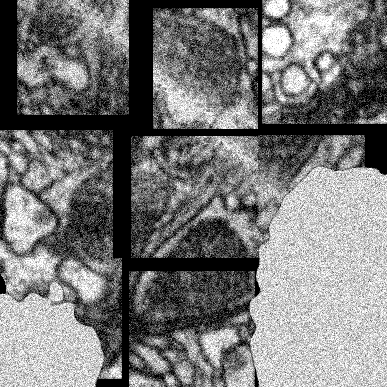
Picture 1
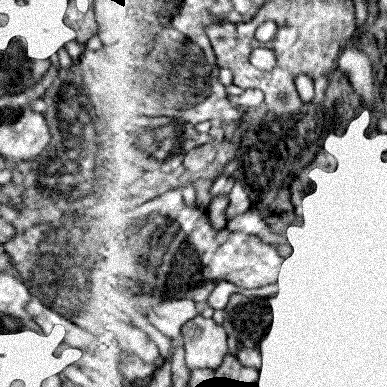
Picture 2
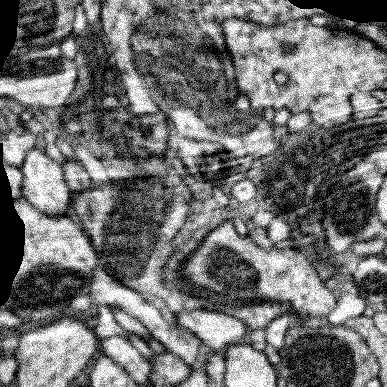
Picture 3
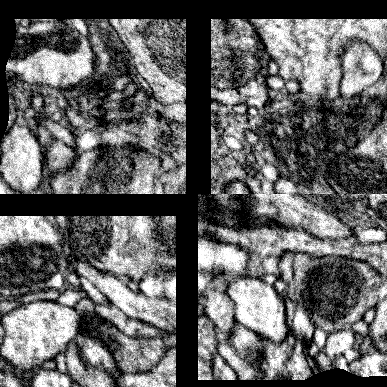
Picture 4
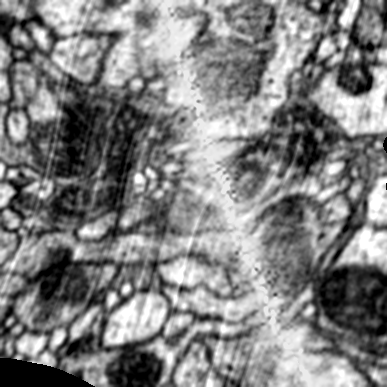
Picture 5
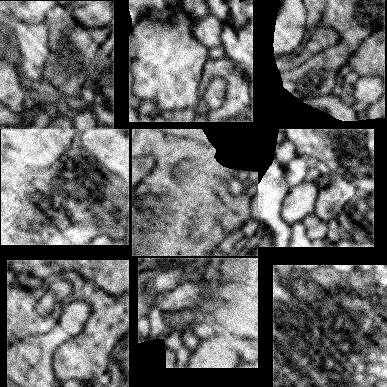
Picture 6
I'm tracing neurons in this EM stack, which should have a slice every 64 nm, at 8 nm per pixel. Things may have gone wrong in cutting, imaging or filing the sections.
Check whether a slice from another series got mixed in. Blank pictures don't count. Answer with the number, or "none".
none

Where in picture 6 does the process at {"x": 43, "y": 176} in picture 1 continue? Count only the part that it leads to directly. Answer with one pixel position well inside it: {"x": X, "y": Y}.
{"x": 97, "y": 14}

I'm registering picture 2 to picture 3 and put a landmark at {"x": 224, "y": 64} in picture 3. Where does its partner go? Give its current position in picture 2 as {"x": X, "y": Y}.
{"x": 199, "y": 58}

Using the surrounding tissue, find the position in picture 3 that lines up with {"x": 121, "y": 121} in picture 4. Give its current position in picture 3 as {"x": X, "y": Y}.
{"x": 142, "y": 163}

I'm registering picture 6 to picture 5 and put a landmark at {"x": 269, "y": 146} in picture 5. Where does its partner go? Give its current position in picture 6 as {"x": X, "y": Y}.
{"x": 49, "y": 183}

